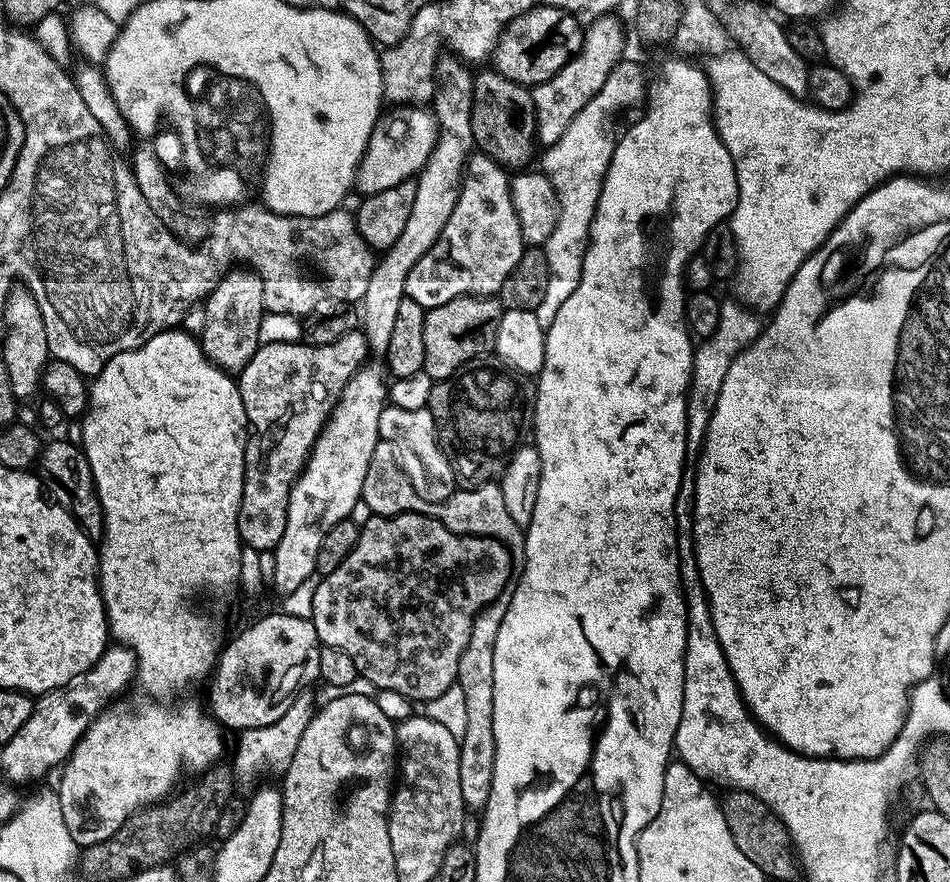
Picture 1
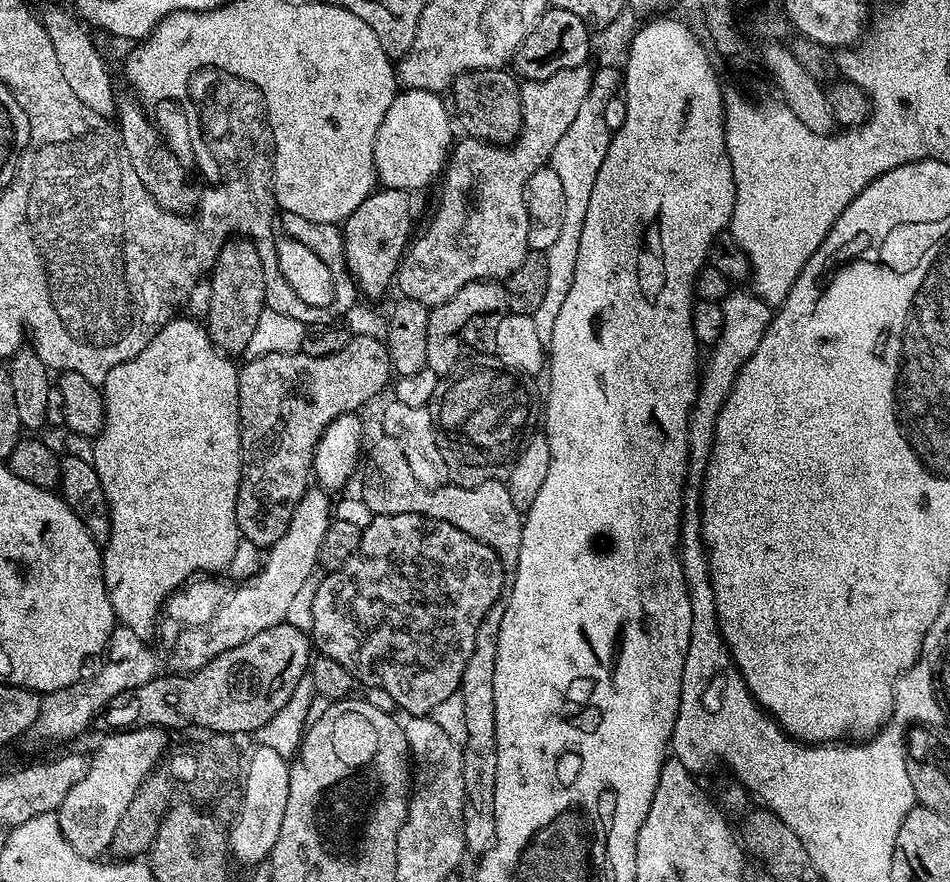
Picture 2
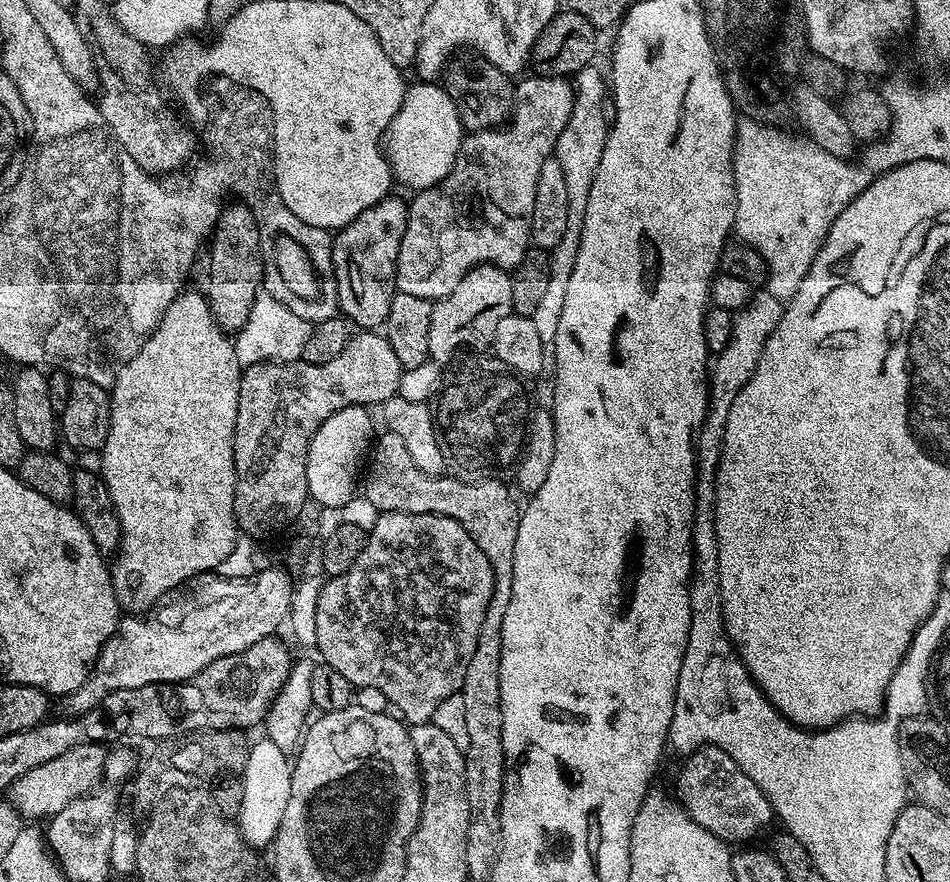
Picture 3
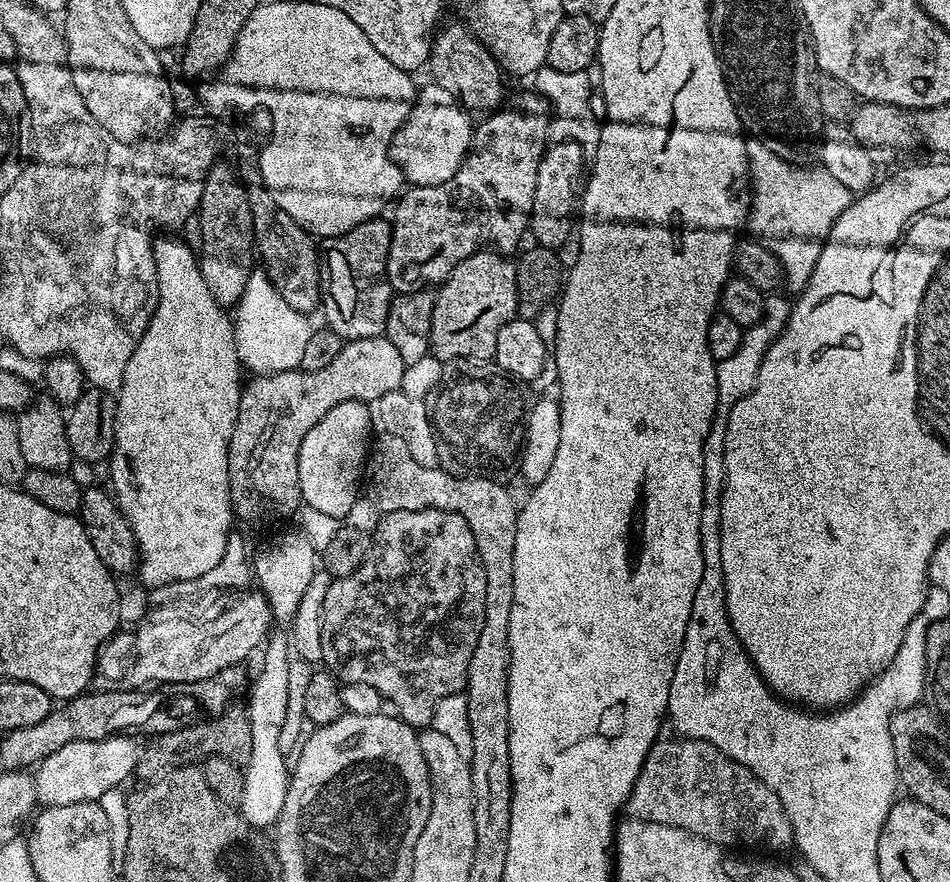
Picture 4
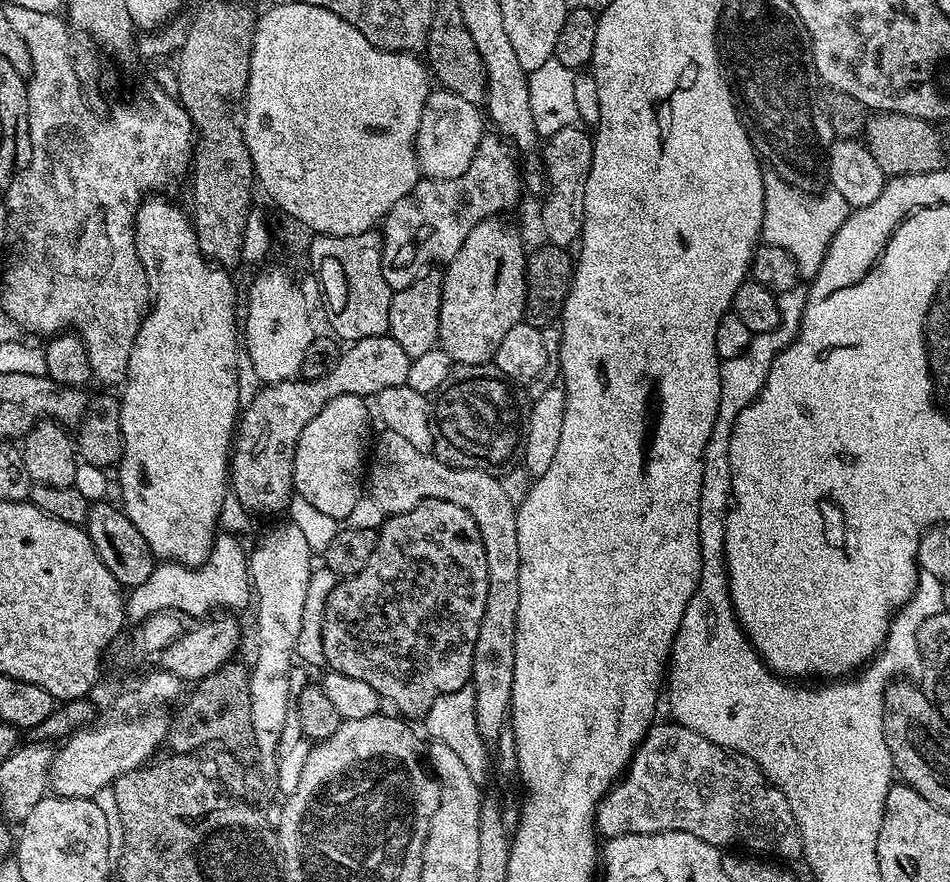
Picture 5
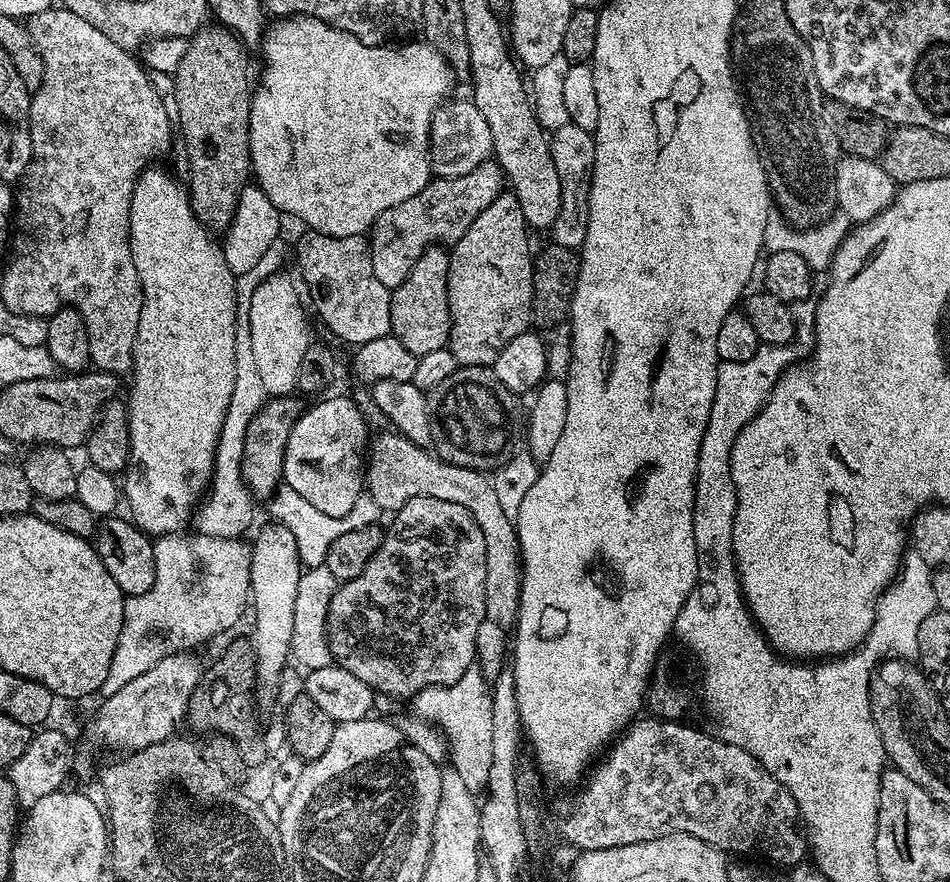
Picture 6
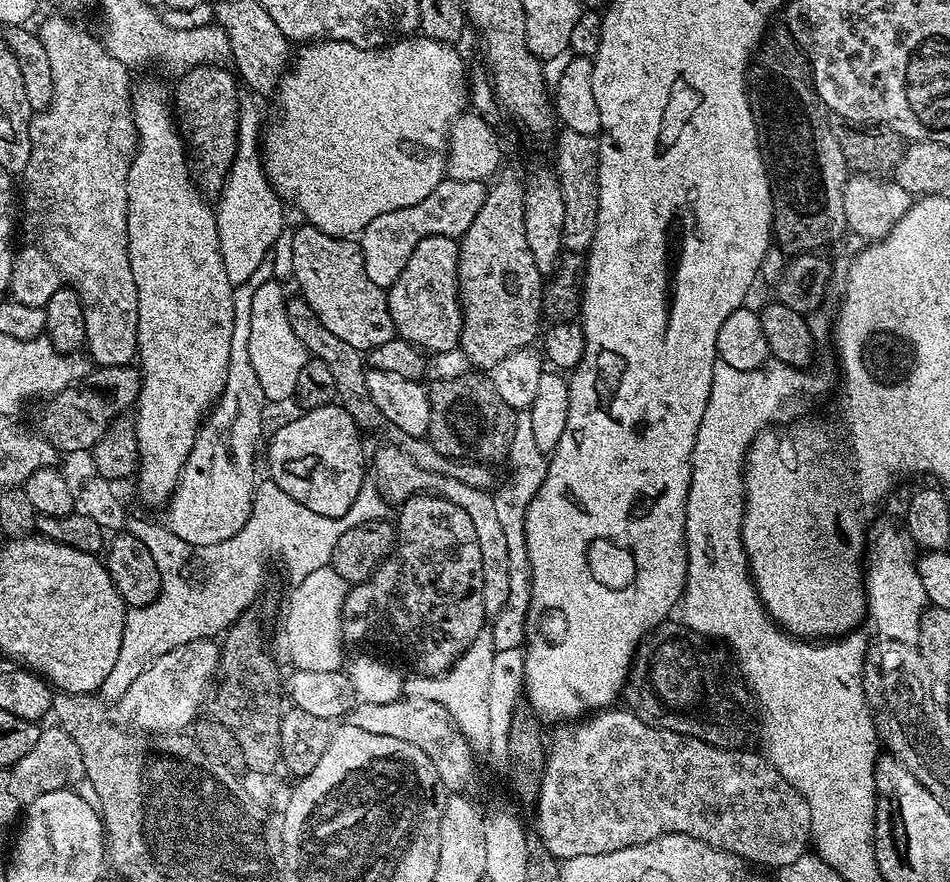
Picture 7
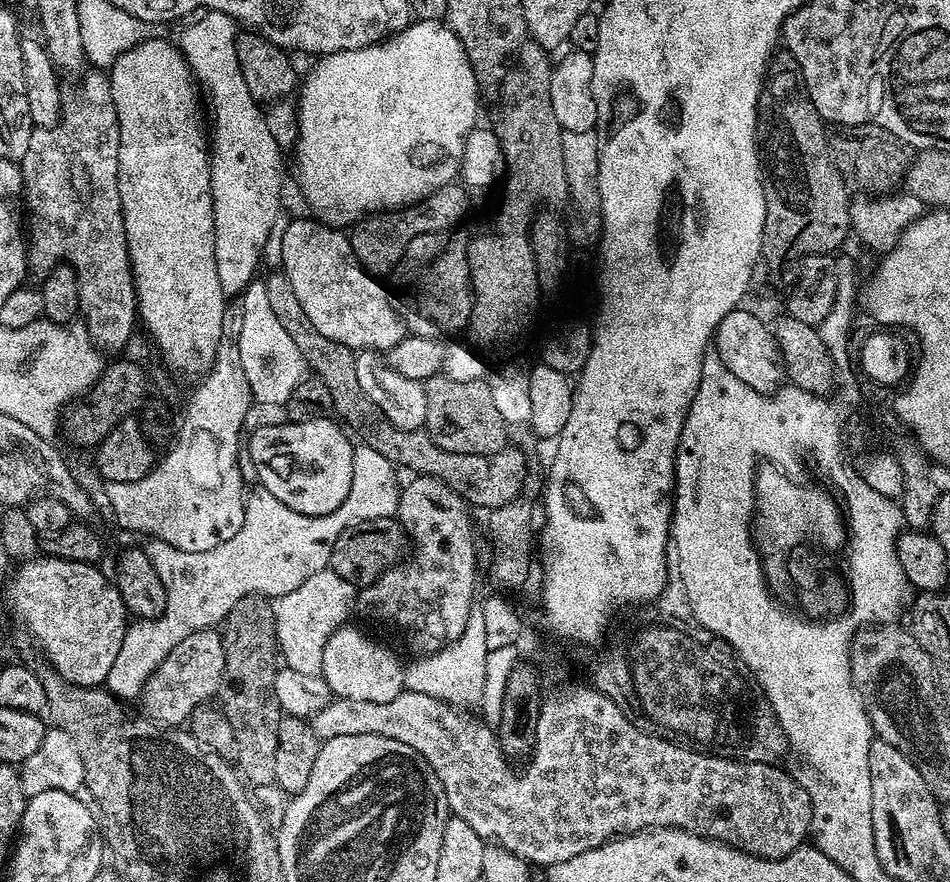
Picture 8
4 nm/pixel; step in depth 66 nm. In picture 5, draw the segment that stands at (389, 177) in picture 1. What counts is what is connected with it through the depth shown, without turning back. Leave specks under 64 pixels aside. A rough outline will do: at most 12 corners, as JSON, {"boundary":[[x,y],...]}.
{"boundary":[[429,91],[416,161],[430,180],[474,162],[486,120],[457,92]]}

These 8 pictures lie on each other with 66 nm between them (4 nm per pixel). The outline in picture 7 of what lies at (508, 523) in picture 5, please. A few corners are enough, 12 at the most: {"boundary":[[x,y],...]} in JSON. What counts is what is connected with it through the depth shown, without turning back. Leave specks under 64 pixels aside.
{"boundary":[[390,443],[371,457],[389,505],[431,494],[474,522],[482,602],[509,597],[509,555],[491,491],[422,470]]}

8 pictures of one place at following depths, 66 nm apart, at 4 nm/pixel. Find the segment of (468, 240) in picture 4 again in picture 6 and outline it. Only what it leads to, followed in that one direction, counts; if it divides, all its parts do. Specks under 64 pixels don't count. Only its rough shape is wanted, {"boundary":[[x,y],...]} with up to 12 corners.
{"boundary":[[485,162],[433,178],[370,229],[374,278],[398,287],[500,196]]}

